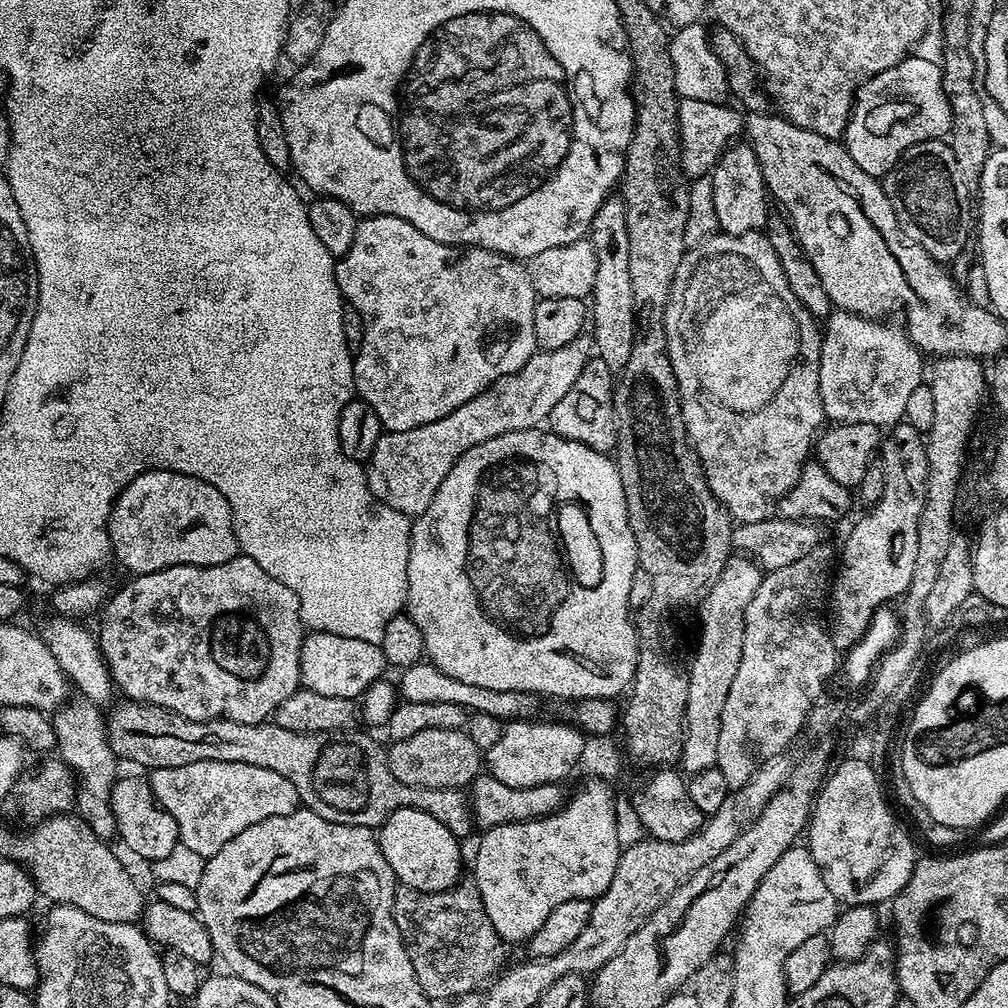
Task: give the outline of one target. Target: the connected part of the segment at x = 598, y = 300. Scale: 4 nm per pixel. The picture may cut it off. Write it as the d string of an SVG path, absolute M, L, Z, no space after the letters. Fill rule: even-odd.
M619 195L609 196L602 206L598 206L598 214L592 219L590 239L598 258L590 297L590 336L594 341L595 355L606 362L612 373L619 374L636 341L636 307L634 290L630 286L630 238L626 230L624 201Z

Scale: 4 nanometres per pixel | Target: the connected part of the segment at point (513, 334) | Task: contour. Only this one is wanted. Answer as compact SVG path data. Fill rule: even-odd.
M363 217L357 223L354 242L350 242L350 250L345 256L336 260L336 281L340 287L340 295L361 315L364 323L364 337L360 348L354 352L352 362L356 396L365 400L374 410L374 414L378 414L381 429L401 432L402 430L414 430L418 426L426 426L426 422L438 422L438 418L446 418L454 410L458 410L458 406L482 394L498 378L506 374L514 374L514 370L522 370L522 366L526 366L528 359L538 351L534 338L534 310L538 297L528 277L527 267L521 261L485 248L443 244L434 238L426 238L422 230L414 230L414 226L410 226L410 222L402 218Z

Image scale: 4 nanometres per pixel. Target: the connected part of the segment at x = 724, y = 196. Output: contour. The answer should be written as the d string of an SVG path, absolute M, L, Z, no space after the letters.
M736 142L721 152L710 175L714 186L714 211L718 213L718 229L723 235L741 236L747 232L761 231L767 225L770 197L751 144Z

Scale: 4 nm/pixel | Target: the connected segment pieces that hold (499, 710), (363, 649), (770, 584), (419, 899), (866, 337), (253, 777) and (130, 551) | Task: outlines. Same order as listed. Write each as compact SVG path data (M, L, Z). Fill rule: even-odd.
M421 662L403 669L399 676L398 696L401 701L410 703L454 702L469 713L490 714L501 722L526 720L537 715L537 693L519 692L518 690L486 690L486 686L474 686L470 682L458 682L458 678L450 678L450 674L442 674L442 670L438 670L438 666L434 666L431 662Z
M309 631L302 642L300 682L303 687L314 690L314 694L355 701L385 675L388 667L379 644L362 642L362 638L342 638L342 634Z
M822 542L814 550L810 550L804 558L798 558L795 562L790 562L789 566L779 567L778 570L765 573L761 577L758 590L755 591L755 596L750 600L750 605L744 611L743 638L742 638L742 659L738 664L738 671L734 674L733 685L730 686L730 691L726 696L726 703L722 708L722 723L719 726L718 734L718 758L716 765L722 774L725 775L726 784L729 791L740 789L753 777L757 768L767 762L774 756L781 755L788 750L788 746L792 740L799 734L800 730L804 730L807 725L808 714L813 706L819 701L820 695L826 682L831 678L832 674L838 670L838 649L833 646L832 635L820 618L822 614L822 606L826 604L828 598L828 589L830 586L830 559L835 559L835 551L827 546L827 543Z
M458 882L445 892L423 892L413 888L397 887L394 894L394 922L402 934L402 942L406 946L406 954L410 954L410 963L414 966L414 974L418 978L418 986L428 999L455 1001L468 992L475 992L487 985L501 971L500 963L504 960L506 941L494 930L490 917L486 915L486 906L482 906L482 894L475 883Z
M833 311L827 317L826 323L828 325L823 325L820 337L818 370L825 417L837 424L891 426L903 421L910 394L914 394L914 390L918 390L918 386L926 380L925 357L920 349L908 342L904 342L901 348L884 348L884 328L880 325L883 323L866 316L858 316L855 312Z
M190 762L190 766L174 766L173 768L153 768L147 777L153 796L159 807L173 816L180 835L179 843L185 844L194 854L203 858L218 854L230 838L238 838L246 826L254 822L262 822L266 818L285 816L301 807L300 795L294 786L282 774L274 770L266 770L262 766L246 766L246 762Z
M150 468L130 481L112 504L107 530L115 563L129 568L132 574L162 570L175 564L218 566L222 562L230 562L230 558L240 552L240 541L232 532L232 511L228 499L214 486L198 478L170 470Z

